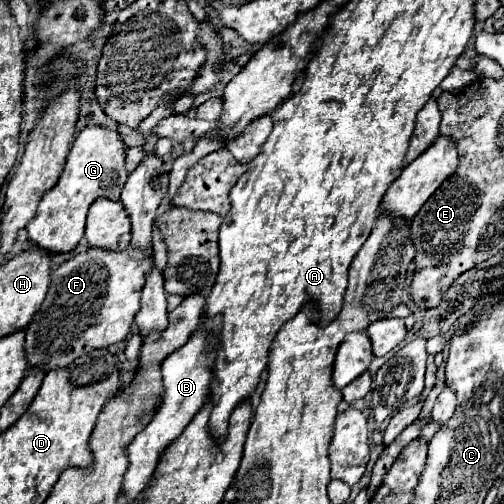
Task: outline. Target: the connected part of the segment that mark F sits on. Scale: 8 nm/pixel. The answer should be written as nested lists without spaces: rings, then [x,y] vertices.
[[[130,246],[122,252],[88,248],[60,264],[52,272],[46,300],[26,328],[24,350],[28,364],[50,372],[66,368],[82,354],[122,342],[140,310],[144,276],[150,264],[152,260],[144,252]]]

